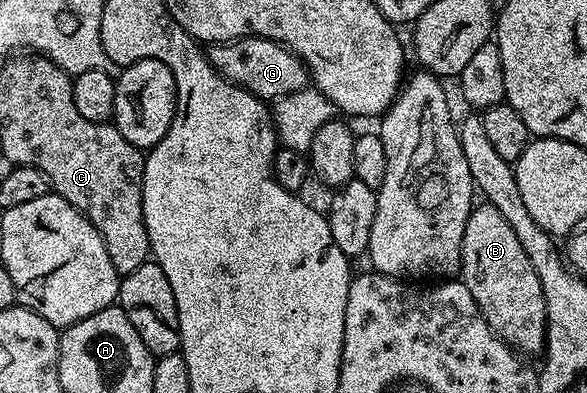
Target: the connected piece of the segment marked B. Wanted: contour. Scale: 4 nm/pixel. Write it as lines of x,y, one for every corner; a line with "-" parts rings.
487,204
473,205
460,245
458,274
466,288
470,288
470,296
474,296
486,324
490,324
493,332
511,350
524,356
539,355
543,351
548,317
542,284
518,236
514,236
514,228
510,228
498,208

